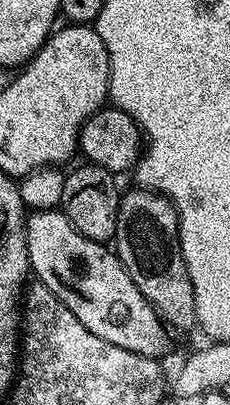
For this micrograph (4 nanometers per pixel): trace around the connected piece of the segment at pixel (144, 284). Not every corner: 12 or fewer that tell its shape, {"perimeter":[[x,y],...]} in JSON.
{"perimeter":[[120,198],[114,252],[173,330],[196,325],[180,214]]}

